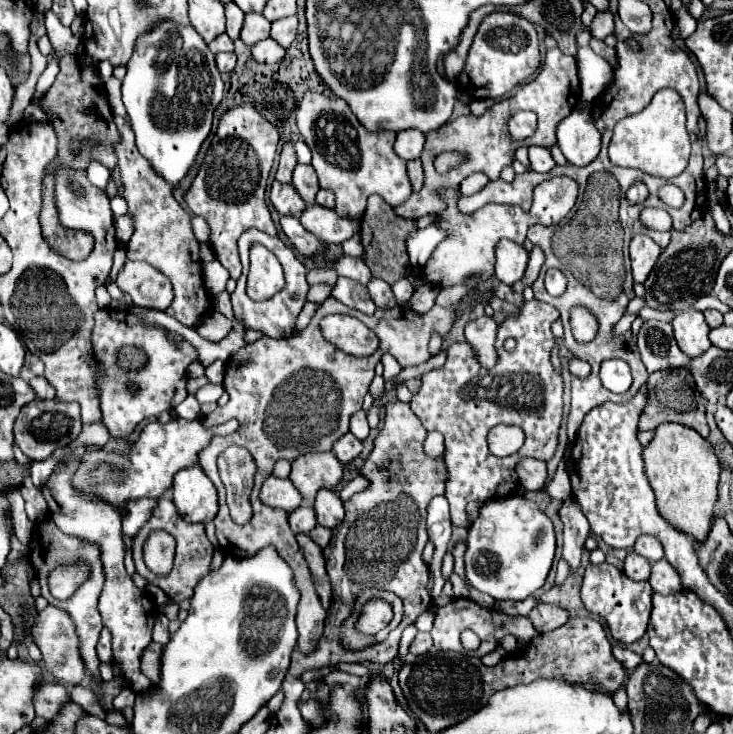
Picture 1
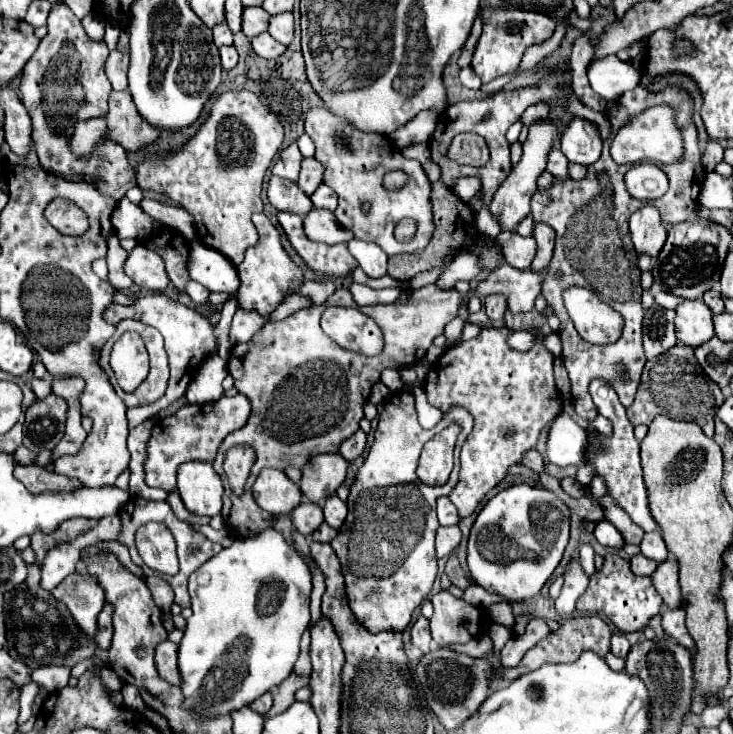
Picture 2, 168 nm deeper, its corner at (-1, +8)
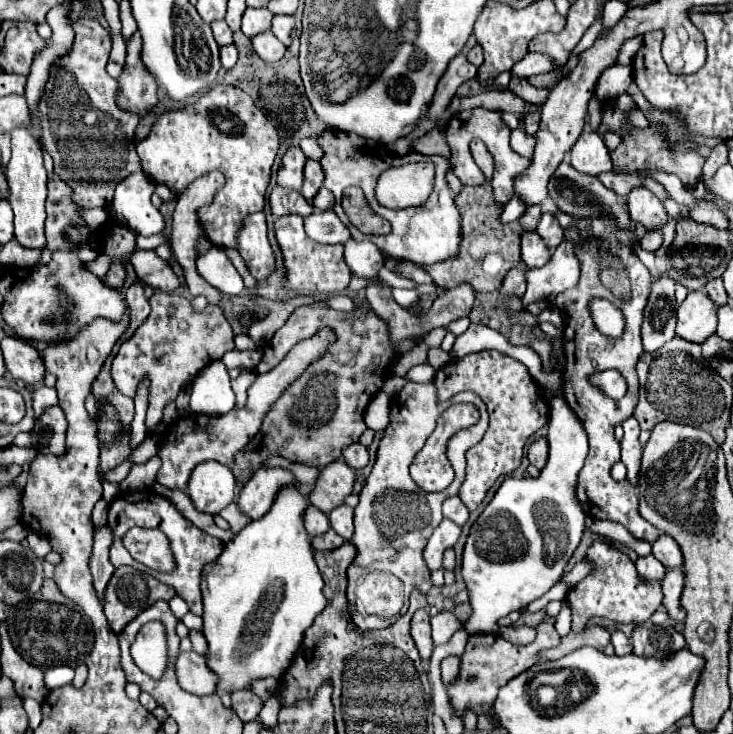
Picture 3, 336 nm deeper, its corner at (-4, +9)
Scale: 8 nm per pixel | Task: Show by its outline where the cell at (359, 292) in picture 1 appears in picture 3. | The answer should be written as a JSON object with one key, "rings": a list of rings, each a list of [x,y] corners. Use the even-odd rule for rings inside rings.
{"rings":[[[392,289],[392,295],[398,305],[410,309],[410,307],[420,307],[420,293],[418,291],[408,291],[408,289]]]}

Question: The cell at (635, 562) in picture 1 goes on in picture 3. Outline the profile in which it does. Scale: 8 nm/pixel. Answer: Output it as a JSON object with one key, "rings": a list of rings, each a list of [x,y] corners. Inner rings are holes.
{"rings":[[[654,555],[638,557],[636,569],[644,579],[650,579],[650,581],[662,581],[662,577],[666,575],[666,567]]]}

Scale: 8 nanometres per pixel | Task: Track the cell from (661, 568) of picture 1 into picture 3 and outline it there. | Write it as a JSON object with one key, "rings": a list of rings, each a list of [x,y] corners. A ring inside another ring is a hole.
{"rings":[[[668,569],[666,577],[662,579],[662,589],[664,589],[664,607],[668,615],[676,621],[684,621],[686,611],[680,605],[680,595],[684,589],[684,573],[680,569]]]}

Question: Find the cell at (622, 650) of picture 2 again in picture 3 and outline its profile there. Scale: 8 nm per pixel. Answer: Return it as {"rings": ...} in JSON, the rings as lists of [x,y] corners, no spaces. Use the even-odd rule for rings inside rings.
{"rings":[[[614,631],[612,633],[612,645],[614,645],[616,655],[628,655],[628,653],[632,653],[630,639],[622,631]]]}

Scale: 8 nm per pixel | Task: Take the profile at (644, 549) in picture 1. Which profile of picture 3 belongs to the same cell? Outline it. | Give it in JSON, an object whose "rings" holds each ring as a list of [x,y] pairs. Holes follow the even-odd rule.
{"rings":[[[662,535],[662,537],[652,545],[652,555],[654,555],[666,569],[682,569],[682,565],[684,565],[680,547],[678,547],[668,535]]]}

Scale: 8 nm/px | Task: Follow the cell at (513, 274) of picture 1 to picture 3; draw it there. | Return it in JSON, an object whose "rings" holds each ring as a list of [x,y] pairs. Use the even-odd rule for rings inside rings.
{"rings":[[[526,231],[522,235],[522,263],[530,269],[534,267],[542,267],[546,265],[546,261],[550,259],[552,249],[546,247],[546,243],[542,241],[542,237],[534,231]]]}

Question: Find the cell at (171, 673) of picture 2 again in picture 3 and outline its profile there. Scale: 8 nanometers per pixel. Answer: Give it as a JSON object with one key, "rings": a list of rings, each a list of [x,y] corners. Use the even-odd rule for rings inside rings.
{"rings":[[[180,651],[176,661],[176,675],[180,687],[192,695],[214,695],[218,689],[218,675],[210,671],[206,659],[196,651]]]}

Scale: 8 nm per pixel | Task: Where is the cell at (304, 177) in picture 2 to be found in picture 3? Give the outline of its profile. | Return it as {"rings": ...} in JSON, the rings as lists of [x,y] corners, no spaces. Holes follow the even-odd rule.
{"rings":[[[308,161],[304,167],[304,187],[302,187],[302,195],[306,197],[306,201],[314,199],[314,195],[322,187],[322,181],[324,181],[322,165],[318,161]]]}

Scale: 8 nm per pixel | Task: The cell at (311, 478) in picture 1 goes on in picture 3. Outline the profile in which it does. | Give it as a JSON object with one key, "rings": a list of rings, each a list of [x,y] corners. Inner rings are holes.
{"rings":[[[334,461],[320,471],[320,477],[314,489],[310,491],[308,499],[314,507],[328,515],[332,509],[342,505],[344,499],[352,493],[354,479],[354,469],[350,469],[346,463]]]}

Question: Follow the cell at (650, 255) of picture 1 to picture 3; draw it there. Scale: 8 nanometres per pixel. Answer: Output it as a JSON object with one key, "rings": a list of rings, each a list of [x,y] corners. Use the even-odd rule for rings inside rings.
{"rings":[[[634,187],[628,193],[628,205],[630,205],[630,217],[638,221],[646,231],[660,229],[668,221],[662,201],[646,187]]]}

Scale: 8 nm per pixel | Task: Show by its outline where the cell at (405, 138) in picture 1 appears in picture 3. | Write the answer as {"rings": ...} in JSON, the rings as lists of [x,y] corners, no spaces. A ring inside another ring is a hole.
{"rings":[[[456,55],[446,73],[442,75],[440,83],[438,83],[438,89],[434,93],[434,101],[430,105],[430,111],[428,111],[428,117],[432,117],[436,123],[442,119],[442,113],[444,109],[448,107],[450,99],[456,95],[456,89],[464,83],[464,81],[470,81],[476,77],[476,67],[464,57],[464,55]]]}

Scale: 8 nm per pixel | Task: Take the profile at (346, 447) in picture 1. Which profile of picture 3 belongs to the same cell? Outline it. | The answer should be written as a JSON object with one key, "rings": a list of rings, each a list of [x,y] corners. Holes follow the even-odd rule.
{"rings":[[[360,443],[348,445],[342,455],[344,455],[346,463],[348,463],[352,469],[362,469],[362,467],[368,465],[368,451],[366,451],[366,447],[360,445]]]}

